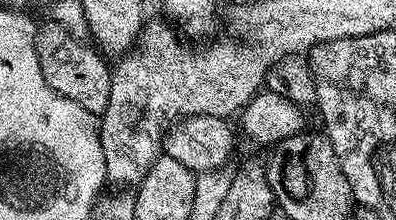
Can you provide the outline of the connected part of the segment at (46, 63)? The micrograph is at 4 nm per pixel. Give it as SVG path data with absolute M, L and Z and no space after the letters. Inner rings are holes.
M51 19L45 21L45 25L41 24L36 31L36 50L38 67L42 67L46 83L50 83L50 87L54 87L58 95L66 95L66 99L78 103L78 107L86 107L86 111L97 115L104 113L106 103L110 99L112 82L110 65L103 61L105 58L87 40L74 36L57 21Z

